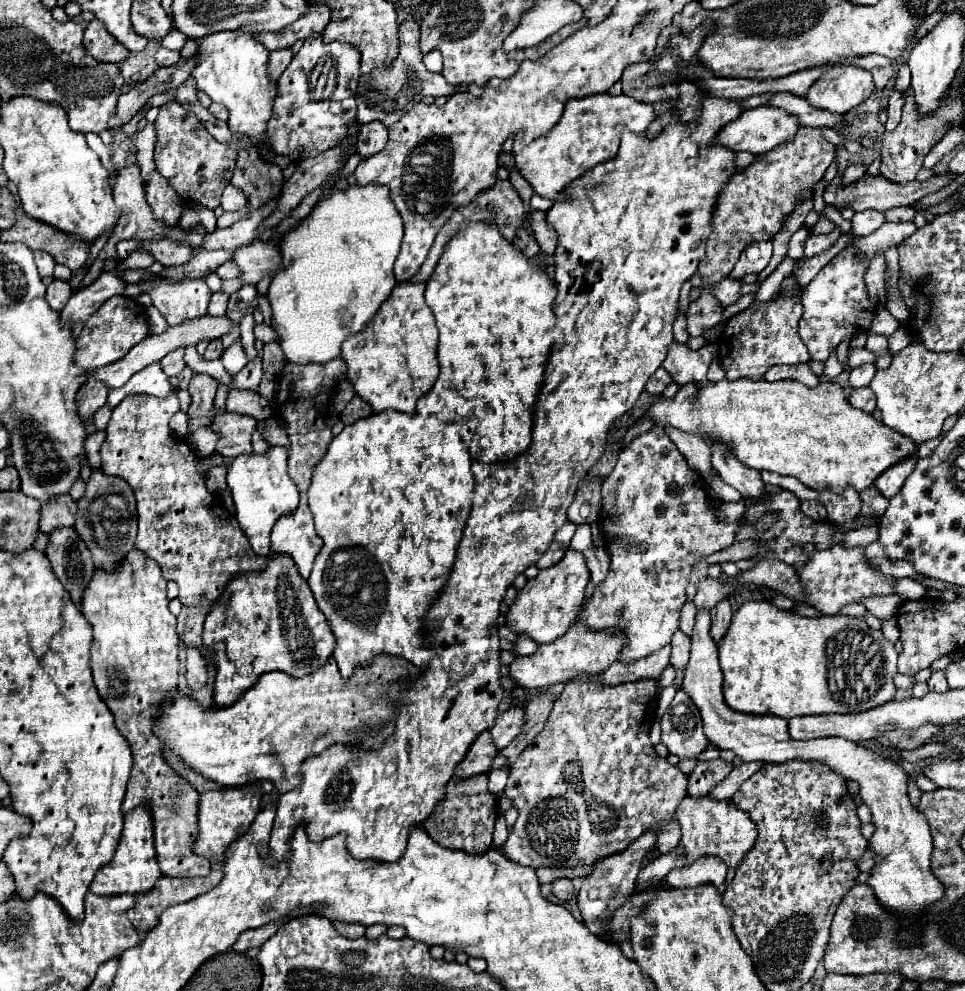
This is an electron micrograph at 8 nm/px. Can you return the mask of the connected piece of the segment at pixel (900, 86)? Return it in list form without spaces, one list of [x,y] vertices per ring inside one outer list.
[[[902,63],[897,71],[895,88],[903,93],[910,87],[911,73],[907,63]]]

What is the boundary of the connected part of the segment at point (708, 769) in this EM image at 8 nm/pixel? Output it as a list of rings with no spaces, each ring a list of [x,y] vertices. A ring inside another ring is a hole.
[[[722,759],[698,763],[694,771],[688,775],[688,795],[694,799],[706,797],[710,789],[716,787],[730,771],[732,771],[732,763]]]

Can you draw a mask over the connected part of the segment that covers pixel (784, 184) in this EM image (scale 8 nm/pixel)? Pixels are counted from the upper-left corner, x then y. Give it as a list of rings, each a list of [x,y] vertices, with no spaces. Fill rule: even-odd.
[[[800,127],[794,141],[784,143],[764,157],[758,157],[748,169],[736,173],[732,181],[722,189],[718,209],[712,219],[712,235],[708,237],[706,259],[700,263],[698,271],[704,277],[704,287],[700,299],[690,303],[688,309],[688,333],[692,337],[702,337],[702,333],[722,319],[720,301],[712,295],[710,287],[720,279],[728,277],[734,269],[740,253],[754,241],[770,241],[782,227],[784,217],[788,217],[800,201],[802,191],[812,191],[814,185],[824,177],[828,165],[832,163],[836,147],[828,143],[820,129]]]

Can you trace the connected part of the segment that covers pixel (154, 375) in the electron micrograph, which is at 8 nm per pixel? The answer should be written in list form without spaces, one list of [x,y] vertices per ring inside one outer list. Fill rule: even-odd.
[[[148,365],[146,369],[138,371],[124,387],[112,389],[108,395],[108,405],[116,407],[120,401],[128,395],[154,395],[154,397],[168,397],[172,393],[178,393],[178,389],[168,381],[168,377],[162,373],[160,365]]]

